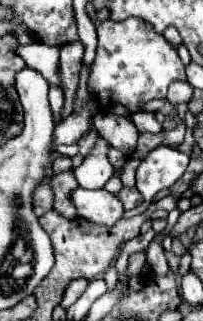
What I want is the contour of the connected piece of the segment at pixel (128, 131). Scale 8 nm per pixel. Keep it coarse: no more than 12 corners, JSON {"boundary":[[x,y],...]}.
{"boundary":[[97,113],[93,125],[115,149],[131,155],[139,131],[127,115]]}

